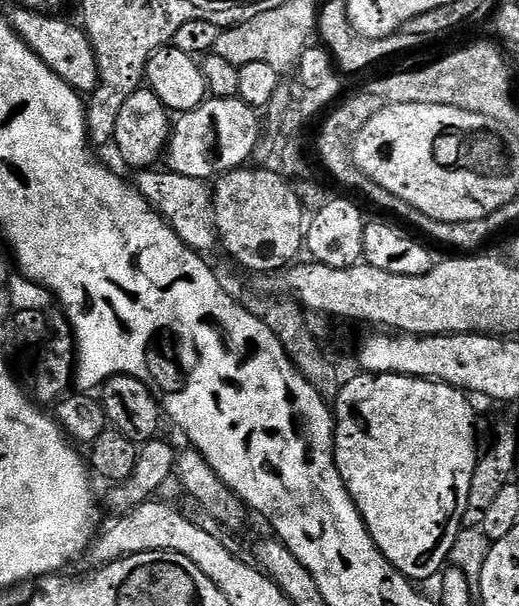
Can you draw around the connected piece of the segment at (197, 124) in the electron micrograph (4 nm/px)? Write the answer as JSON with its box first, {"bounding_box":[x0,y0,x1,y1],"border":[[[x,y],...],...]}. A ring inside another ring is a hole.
{"bounding_box":[164,97,260,182],"border":[[[210,97],[203,101],[200,107],[192,111],[181,114],[173,122],[170,130],[170,144],[166,146],[164,161],[169,172],[188,175],[192,179],[200,179],[209,182],[211,179],[217,179],[224,173],[230,173],[233,169],[241,169],[254,156],[254,148],[258,145],[260,130],[258,130],[259,114],[250,105],[239,101],[237,97],[232,99],[220,99],[219,97]]]}

